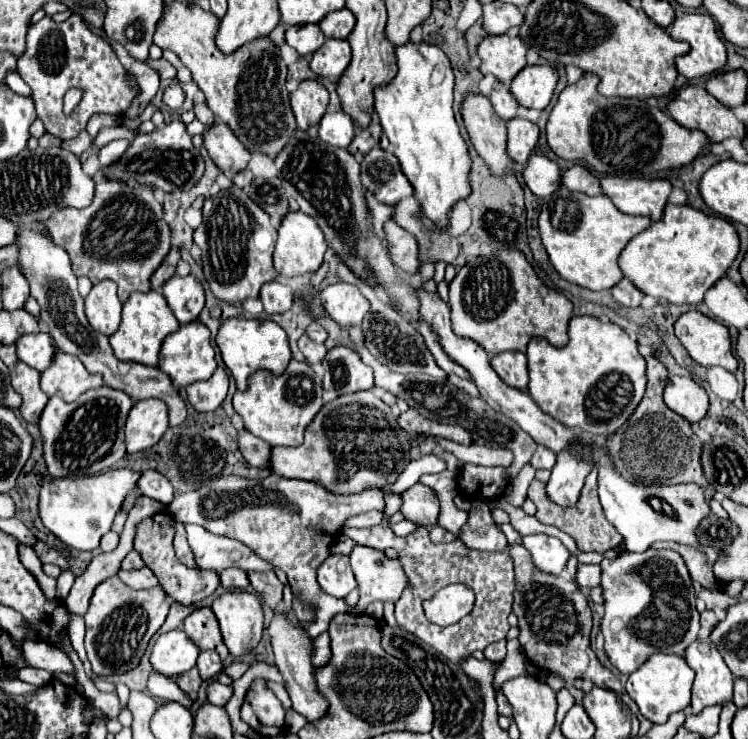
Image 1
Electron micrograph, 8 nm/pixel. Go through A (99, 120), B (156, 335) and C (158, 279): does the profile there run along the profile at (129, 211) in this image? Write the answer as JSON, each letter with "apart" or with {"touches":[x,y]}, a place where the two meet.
{"A":"apart","B":{"touches":[135,291]},"C":{"touches":[158,267]}}

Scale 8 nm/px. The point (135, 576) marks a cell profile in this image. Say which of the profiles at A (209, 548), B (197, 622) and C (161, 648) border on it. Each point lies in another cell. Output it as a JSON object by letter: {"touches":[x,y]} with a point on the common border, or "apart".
{"A":"apart","B":"apart","C":"apart"}

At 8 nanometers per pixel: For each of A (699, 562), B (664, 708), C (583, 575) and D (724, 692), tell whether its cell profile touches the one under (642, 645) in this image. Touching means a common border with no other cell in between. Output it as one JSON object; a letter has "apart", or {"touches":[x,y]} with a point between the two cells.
{"A":{"touches":[682,559]},"B":{"touches":[650,656]},"C":{"touches":[601,574]},"D":{"touches":[688,646]}}

